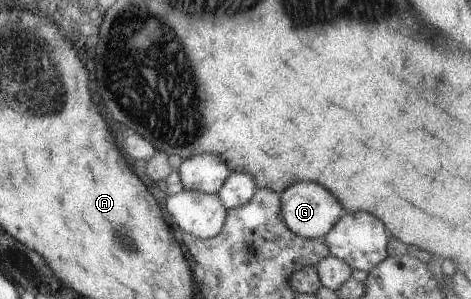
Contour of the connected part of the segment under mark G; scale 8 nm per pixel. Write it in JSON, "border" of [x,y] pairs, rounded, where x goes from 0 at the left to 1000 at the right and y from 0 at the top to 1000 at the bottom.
{"border":[[[626,609],[607,622],[592,649],[594,719],[607,759],[631,789],[667,799],[688,789],[692,776],[728,722],[728,696],[720,676],[677,615],[669,609]]]}

